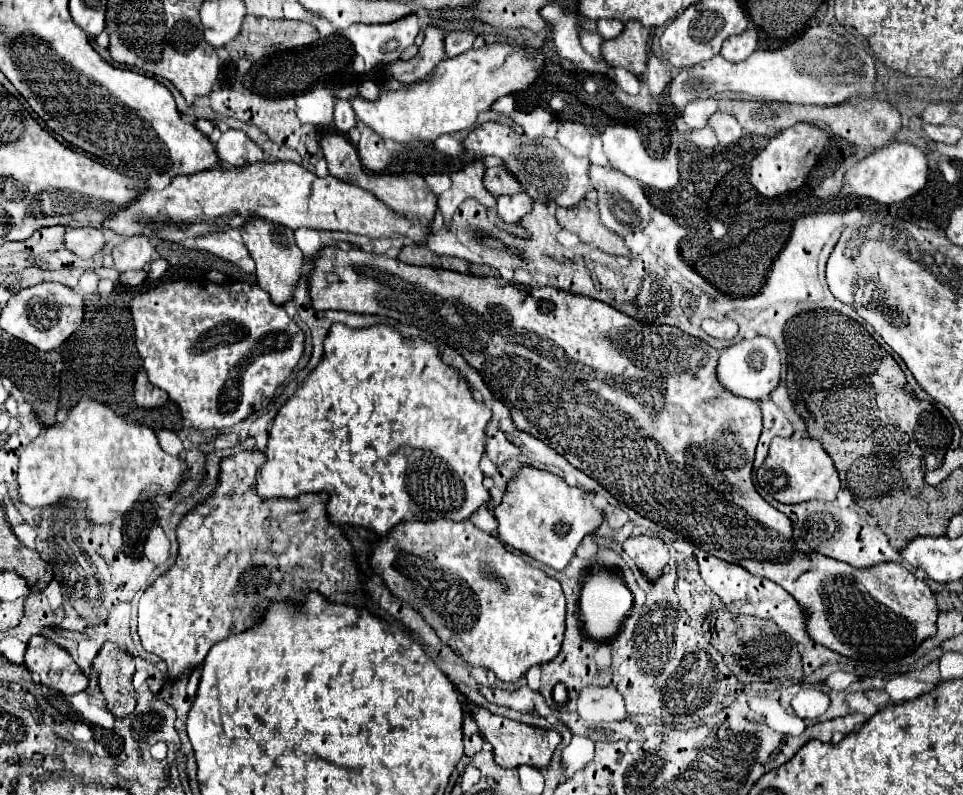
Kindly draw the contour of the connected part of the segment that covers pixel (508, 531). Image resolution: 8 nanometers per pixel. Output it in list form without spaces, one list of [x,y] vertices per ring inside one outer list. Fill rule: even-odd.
[[[522,464],[520,470],[516,472],[516,476],[508,482],[504,498],[496,506],[494,514],[496,514],[496,520],[498,520],[498,538],[504,544],[508,544],[514,550],[524,552],[530,558],[534,558],[534,560],[538,560],[546,566],[552,566],[556,570],[562,570],[570,562],[570,558],[574,556],[576,546],[582,542],[582,538],[586,534],[592,534],[604,522],[602,510],[594,506],[594,494],[592,492],[586,492],[580,486],[570,488],[564,480],[560,480],[560,476],[556,476],[552,472],[532,468],[528,464]]]

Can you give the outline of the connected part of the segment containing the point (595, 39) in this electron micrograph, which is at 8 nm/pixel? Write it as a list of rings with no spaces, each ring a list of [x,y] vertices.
[[[582,30],[580,32],[580,42],[582,48],[590,54],[590,56],[600,56],[600,48],[604,44],[604,38],[598,32],[590,32],[590,30]]]

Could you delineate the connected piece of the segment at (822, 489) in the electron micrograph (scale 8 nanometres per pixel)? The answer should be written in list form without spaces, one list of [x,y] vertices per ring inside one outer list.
[[[780,438],[772,440],[764,464],[756,472],[760,488],[782,504],[798,504],[804,500],[834,500],[840,492],[840,478],[824,446],[812,438]]]

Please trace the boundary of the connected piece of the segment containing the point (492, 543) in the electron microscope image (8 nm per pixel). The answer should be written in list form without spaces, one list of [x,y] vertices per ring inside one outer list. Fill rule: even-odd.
[[[404,520],[382,538],[378,556],[380,558],[370,558],[374,574],[382,576],[394,596],[414,606],[436,630],[440,640],[470,666],[492,670],[504,682],[516,682],[530,666],[544,664],[560,652],[566,614],[560,582],[524,562],[520,554],[508,550],[498,538],[482,532],[470,520]]]

